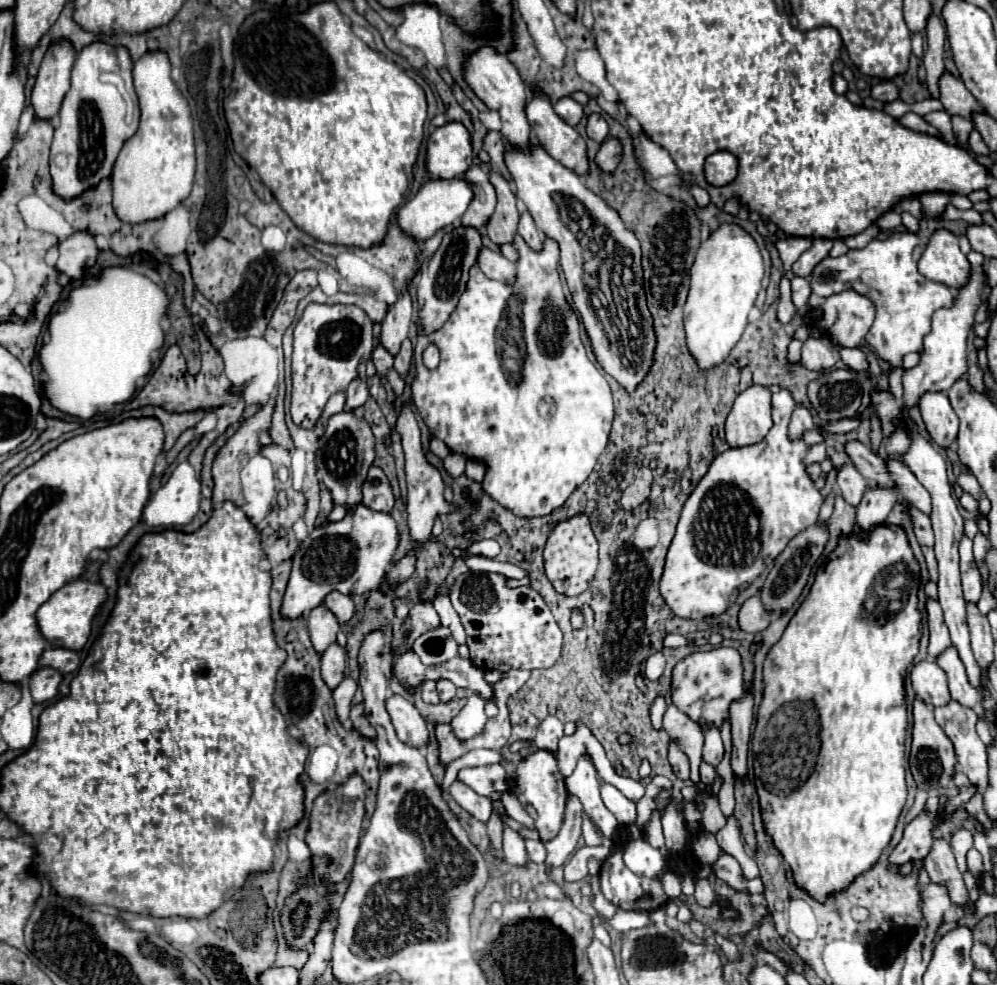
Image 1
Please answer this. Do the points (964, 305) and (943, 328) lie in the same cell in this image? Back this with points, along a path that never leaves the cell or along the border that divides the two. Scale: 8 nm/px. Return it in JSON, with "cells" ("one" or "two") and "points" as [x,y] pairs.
{"cells":"one","points":[[951,328]]}

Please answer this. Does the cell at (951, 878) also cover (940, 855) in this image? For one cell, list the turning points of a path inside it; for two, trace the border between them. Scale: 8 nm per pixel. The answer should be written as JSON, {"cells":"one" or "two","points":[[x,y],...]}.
{"cells":"one","points":[[946,871]]}

